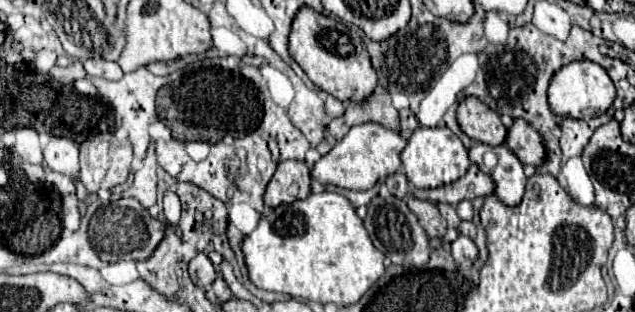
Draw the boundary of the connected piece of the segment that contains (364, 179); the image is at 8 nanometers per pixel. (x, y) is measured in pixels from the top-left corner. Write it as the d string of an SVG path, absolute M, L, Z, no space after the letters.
M379 123L355 125L327 155L323 155L311 167L311 177L321 181L323 185L337 185L355 191L371 189L375 183L379 183L379 179L385 179L399 169L399 155L405 145L407 141L399 133L385 129Z

